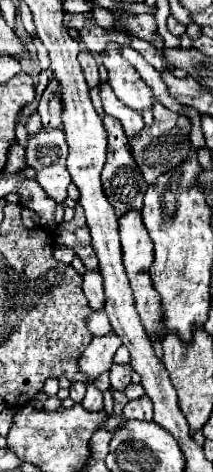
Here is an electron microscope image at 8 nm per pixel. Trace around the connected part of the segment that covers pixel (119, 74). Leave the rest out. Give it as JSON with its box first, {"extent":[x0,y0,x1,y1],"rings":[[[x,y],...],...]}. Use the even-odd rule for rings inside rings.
{"extent":[100,43,154,111],"rings":[[[108,43],[106,49],[100,53],[102,65],[108,69],[108,83],[114,89],[116,97],[122,99],[128,107],[134,111],[144,111],[152,109],[154,97],[150,87],[140,79],[138,71],[120,55],[122,45],[118,43]]]}

